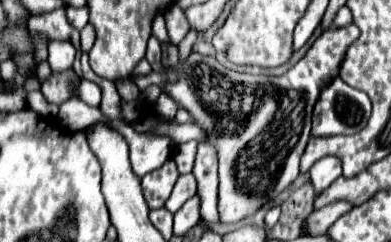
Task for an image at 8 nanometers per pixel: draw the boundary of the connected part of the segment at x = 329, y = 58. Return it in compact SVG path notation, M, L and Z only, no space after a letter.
M349 24L345 28L329 28L327 32L323 32L315 44L309 48L309 52L291 68L287 70L283 76L269 76L269 86L273 86L273 94L269 94L269 98L265 98L265 102L261 102L261 110L257 110L257 114L253 114L253 118L249 118L249 126L243 128L243 132L231 132L227 128L221 126L221 114L219 106L215 108L215 104L209 104L209 112L207 112L207 100L197 100L197 90L195 96L191 98L191 86L197 88L197 80L193 74L189 72L181 72L181 62L177 62L175 68L167 68L161 62L161 48L159 48L159 40L155 36L149 38L147 42L147 62L151 64L151 68L159 74L165 72L175 72L177 80L175 82L165 82L163 84L163 92L167 96L171 96L181 108L185 108L191 114L193 124L197 124L205 134L207 134L207 144L217 148L217 156L219 156L219 182L221 182L221 194L219 194L219 214L221 214L221 222L223 224L233 224L233 222L241 222L249 216L253 216L259 208L263 208L267 202L275 200L283 190L287 190L293 180L299 176L299 158L305 150L305 142L311 136L311 112L313 112L313 102L317 100L317 94L321 92L321 86L325 86L325 82L329 82L329 78L337 76L339 70L339 62L347 50L349 44L353 44L359 38L360 30L355 24Z

